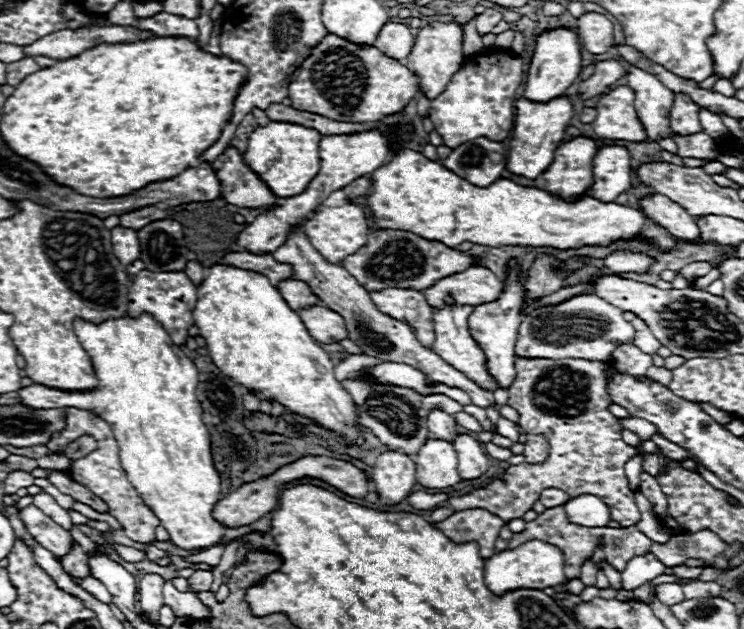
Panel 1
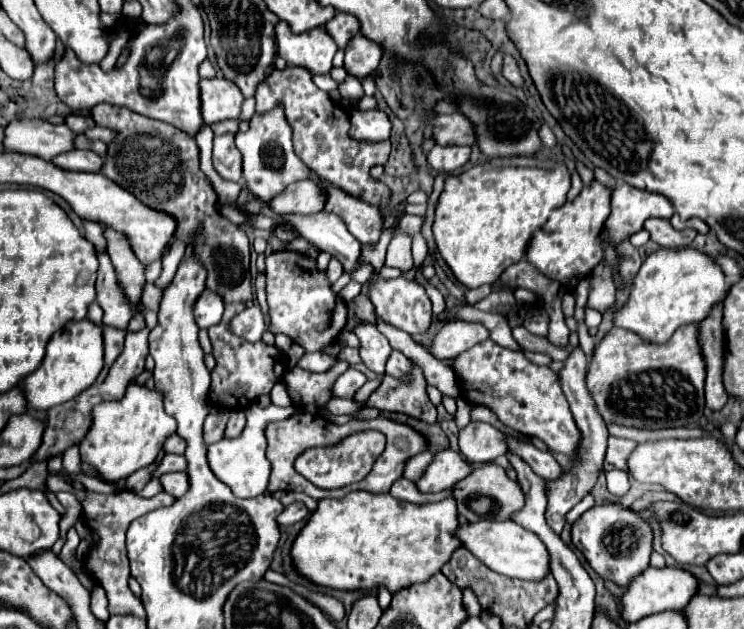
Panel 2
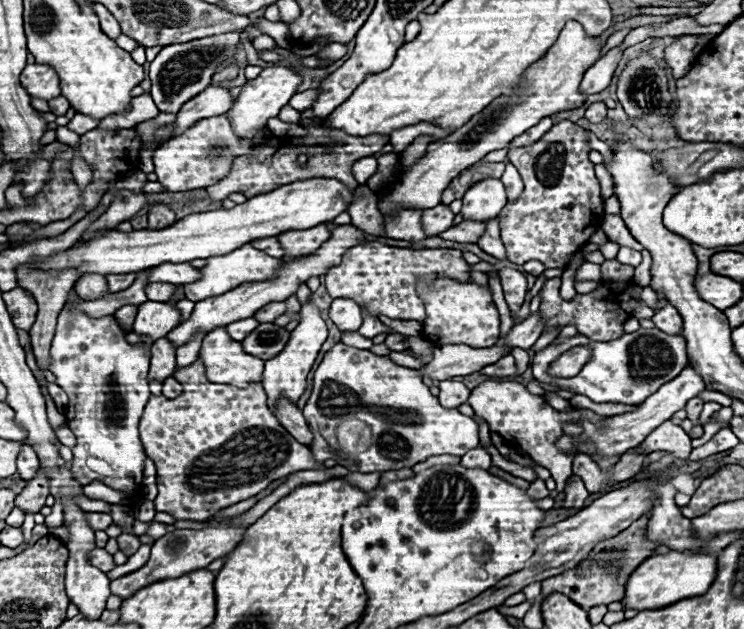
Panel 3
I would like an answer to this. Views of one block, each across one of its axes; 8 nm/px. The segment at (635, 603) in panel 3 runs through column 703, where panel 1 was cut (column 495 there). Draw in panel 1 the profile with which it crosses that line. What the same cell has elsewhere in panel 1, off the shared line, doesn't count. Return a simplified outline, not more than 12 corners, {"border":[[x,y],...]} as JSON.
{"border":[[530,540],[488,558],[494,594],[566,580],[556,546]]}

